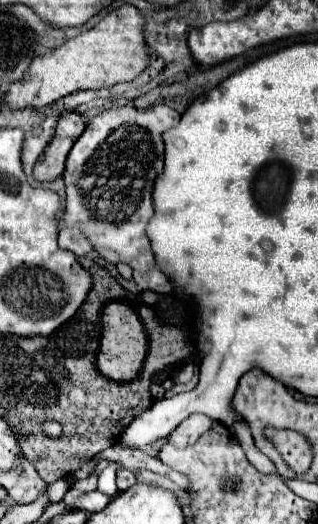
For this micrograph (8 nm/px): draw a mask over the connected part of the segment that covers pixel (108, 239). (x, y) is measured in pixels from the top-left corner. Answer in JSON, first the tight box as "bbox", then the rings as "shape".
{"bbox":[61,105,181,293],"shape":[[[123,105],[123,107],[103,111],[87,123],[85,131],[75,141],[75,145],[69,151],[67,161],[65,161],[63,179],[65,179],[67,199],[65,199],[65,209],[63,209],[61,221],[69,227],[79,223],[81,233],[91,241],[93,249],[109,265],[117,265],[117,263],[131,265],[135,271],[133,273],[135,283],[143,291],[145,289],[151,289],[155,293],[171,293],[173,291],[173,283],[169,281],[169,277],[155,267],[155,257],[151,251],[151,243],[145,235],[145,225],[153,215],[153,199],[151,199],[153,183],[155,183],[155,177],[163,169],[161,133],[171,129],[173,125],[177,125],[179,117],[181,115],[167,105],[155,105],[149,109],[135,109],[133,105]]]}

